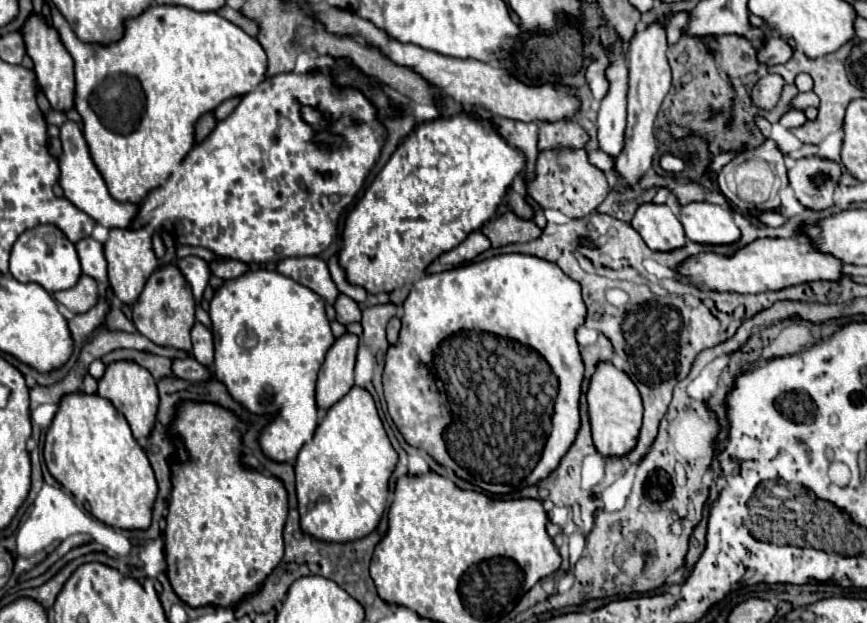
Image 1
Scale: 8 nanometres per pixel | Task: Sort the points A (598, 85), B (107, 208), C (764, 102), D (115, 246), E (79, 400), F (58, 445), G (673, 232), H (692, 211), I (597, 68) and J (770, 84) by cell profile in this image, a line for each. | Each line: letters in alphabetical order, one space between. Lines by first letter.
A I
B
C J
D
E F
G
H

